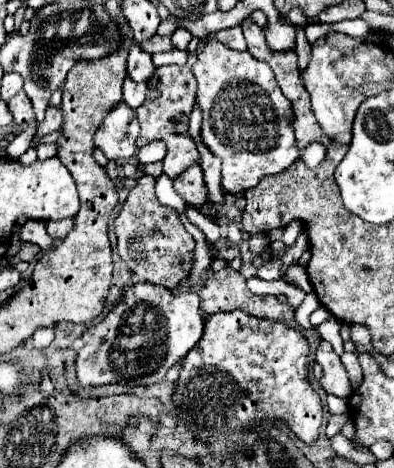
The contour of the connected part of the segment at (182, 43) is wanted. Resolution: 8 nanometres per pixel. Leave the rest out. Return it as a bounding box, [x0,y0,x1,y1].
[172,28,193,50]

